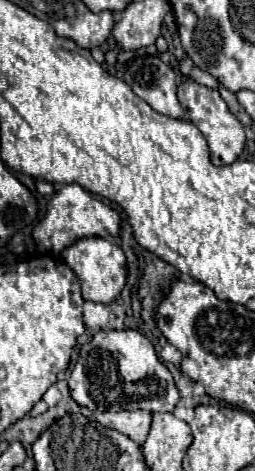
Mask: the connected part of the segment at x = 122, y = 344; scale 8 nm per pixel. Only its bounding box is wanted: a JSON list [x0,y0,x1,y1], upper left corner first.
[68,329,180,445]

